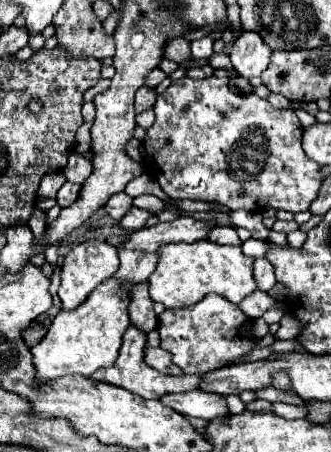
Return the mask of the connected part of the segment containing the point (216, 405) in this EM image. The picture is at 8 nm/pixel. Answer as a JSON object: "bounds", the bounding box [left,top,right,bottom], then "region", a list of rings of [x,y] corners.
{"bounds":[161,390,229,420],"region":[[[191,390],[191,392],[181,392],[181,394],[165,394],[161,398],[161,404],[167,408],[173,408],[175,412],[183,416],[195,416],[195,418],[205,418],[213,420],[221,416],[221,412],[229,414],[227,404],[221,396],[201,392],[201,390]]]}

